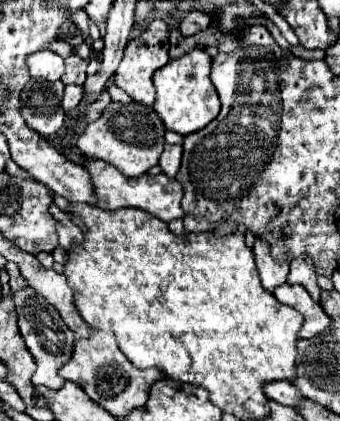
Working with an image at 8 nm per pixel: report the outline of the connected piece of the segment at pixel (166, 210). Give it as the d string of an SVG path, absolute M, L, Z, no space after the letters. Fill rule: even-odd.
M88 160L86 170L92 176L96 196L98 196L98 206L102 210L114 212L118 208L140 208L140 210L150 212L152 216L160 218L162 222L172 222L176 218L184 218L184 210L180 208L184 190L178 180L170 180L166 174L156 174L156 176L142 174L140 178L126 178L118 168L110 166L102 160Z

